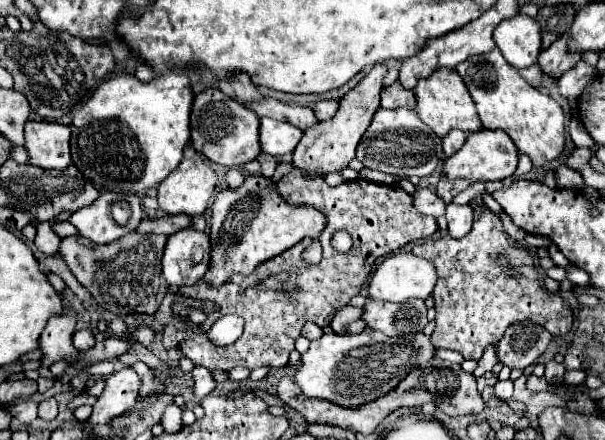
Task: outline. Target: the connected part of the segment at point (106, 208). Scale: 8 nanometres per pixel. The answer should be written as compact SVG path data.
M102 193L94 205L88 205L86 209L78 209L78 213L72 213L68 221L80 231L80 237L90 239L96 245L112 243L128 233L132 233L140 221L142 221L142 201L132 193Z

